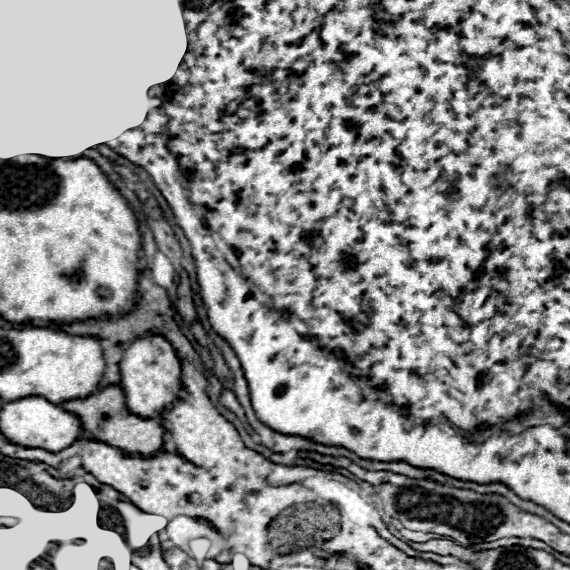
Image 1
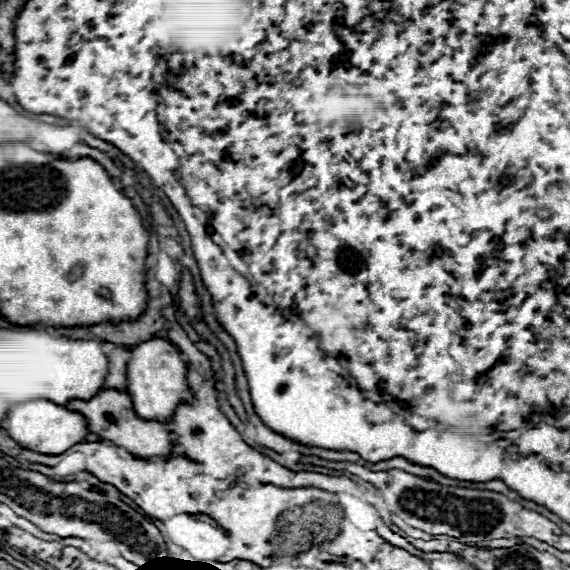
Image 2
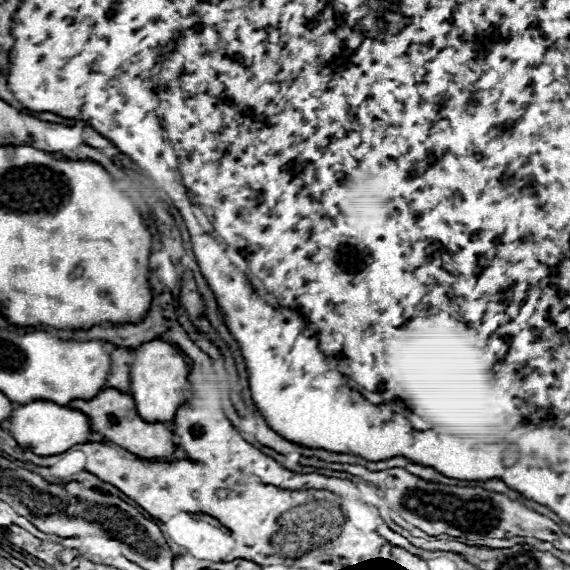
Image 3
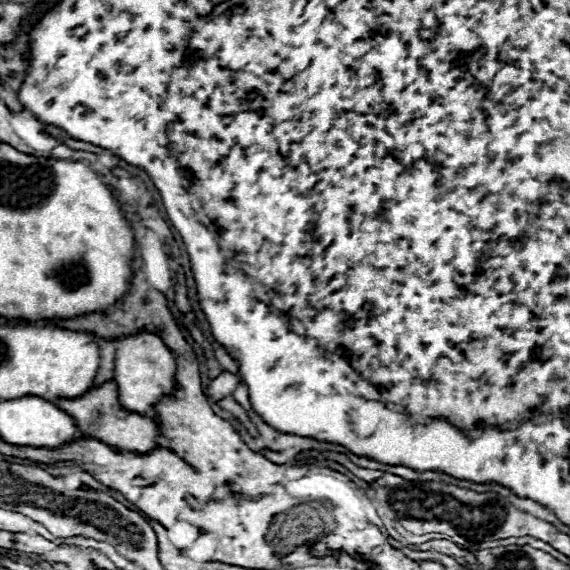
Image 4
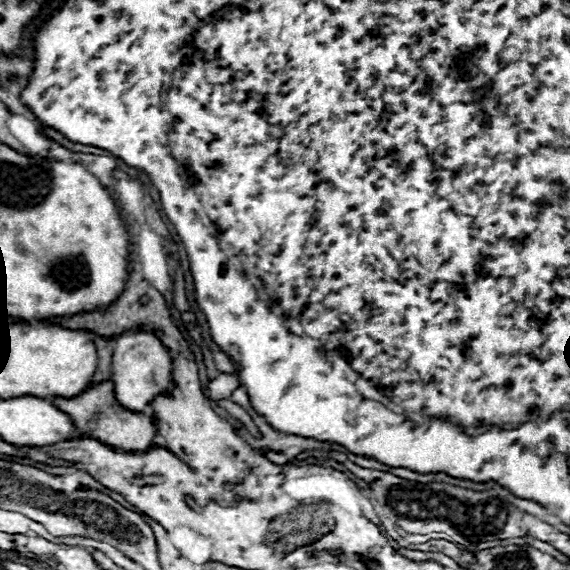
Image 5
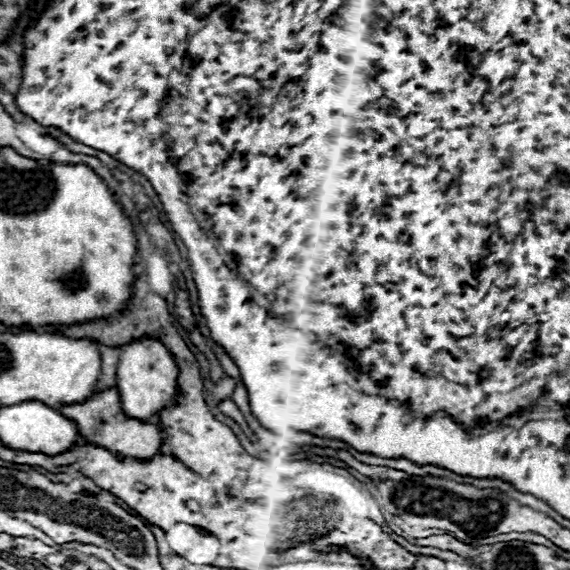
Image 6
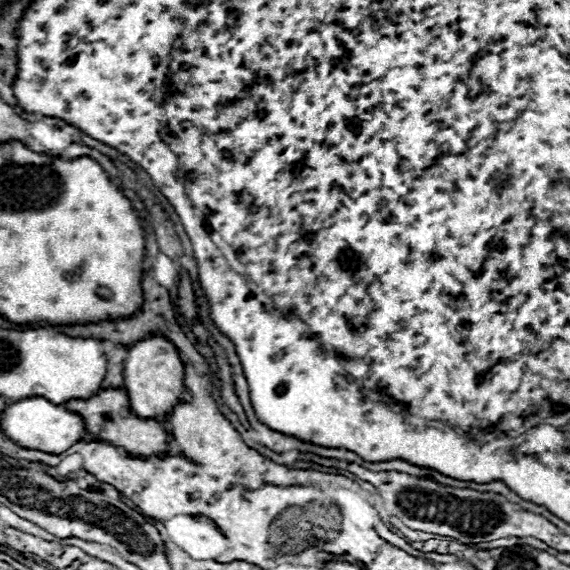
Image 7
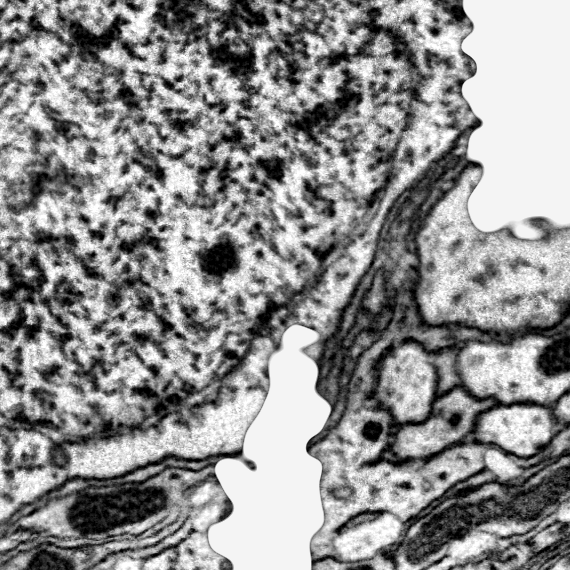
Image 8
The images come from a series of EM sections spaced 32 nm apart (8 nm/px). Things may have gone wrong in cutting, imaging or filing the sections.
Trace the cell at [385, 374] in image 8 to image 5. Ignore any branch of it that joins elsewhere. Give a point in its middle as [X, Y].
[143, 368]

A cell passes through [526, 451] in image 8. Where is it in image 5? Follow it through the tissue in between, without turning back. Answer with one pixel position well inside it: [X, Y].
[27, 421]

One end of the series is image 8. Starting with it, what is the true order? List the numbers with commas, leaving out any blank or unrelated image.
8, 3, 2, 7, 1, 6, 4, 5

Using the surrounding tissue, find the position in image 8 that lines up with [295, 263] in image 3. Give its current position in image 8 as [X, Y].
[274, 263]

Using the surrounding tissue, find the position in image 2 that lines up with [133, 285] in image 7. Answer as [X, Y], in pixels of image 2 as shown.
[133, 285]

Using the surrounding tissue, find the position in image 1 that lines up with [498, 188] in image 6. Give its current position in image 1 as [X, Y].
[497, 193]

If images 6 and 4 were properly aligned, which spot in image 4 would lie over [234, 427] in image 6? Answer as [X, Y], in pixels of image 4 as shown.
[235, 422]

